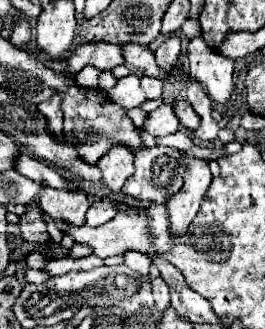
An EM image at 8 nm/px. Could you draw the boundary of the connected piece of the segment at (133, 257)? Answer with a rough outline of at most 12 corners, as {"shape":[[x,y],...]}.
{"shape":[[125,252],[125,266],[149,276],[151,260],[141,252]]}

